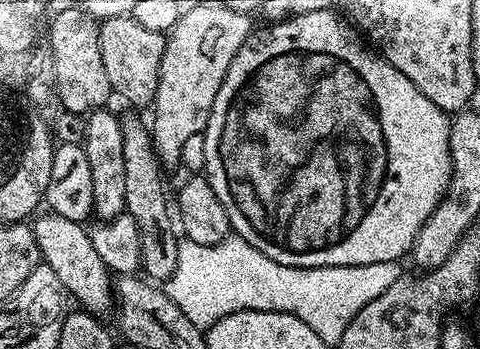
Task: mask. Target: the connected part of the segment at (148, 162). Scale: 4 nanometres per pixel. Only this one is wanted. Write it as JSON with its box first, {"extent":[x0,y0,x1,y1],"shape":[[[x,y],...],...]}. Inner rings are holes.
{"extent":[121,115,179,283],"shape":[[[127,115],[121,117],[121,130],[125,161],[125,212],[135,219],[135,227],[139,227],[141,269],[150,282],[165,283],[175,271],[175,263],[179,259],[179,233],[171,216],[170,202],[169,205],[165,202],[165,187],[160,177],[162,170],[153,152],[153,135],[146,122],[144,125],[139,118]]]}

